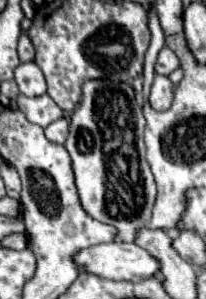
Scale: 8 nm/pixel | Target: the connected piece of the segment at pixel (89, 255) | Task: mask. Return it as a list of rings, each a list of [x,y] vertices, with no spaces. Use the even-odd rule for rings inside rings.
[[[108,242],[96,244],[74,254],[82,272],[106,280],[144,280],[158,272],[158,262],[138,244]]]

